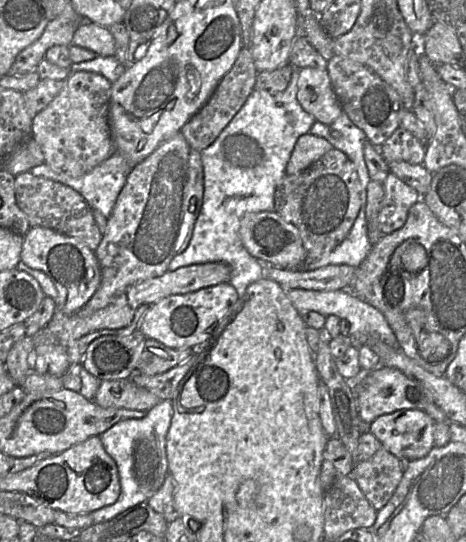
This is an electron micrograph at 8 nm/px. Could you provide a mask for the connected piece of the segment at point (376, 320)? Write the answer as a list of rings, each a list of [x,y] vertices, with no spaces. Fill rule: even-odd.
[[[285,288],[286,293],[297,311],[303,315],[309,311],[316,311],[325,315],[336,315],[340,319],[346,319],[350,325],[350,338],[352,345],[361,347],[366,345],[369,336],[378,336],[383,342],[392,347],[398,347],[397,338],[384,315],[372,305],[364,302],[353,292],[342,289],[335,291],[317,291],[302,288]]]

